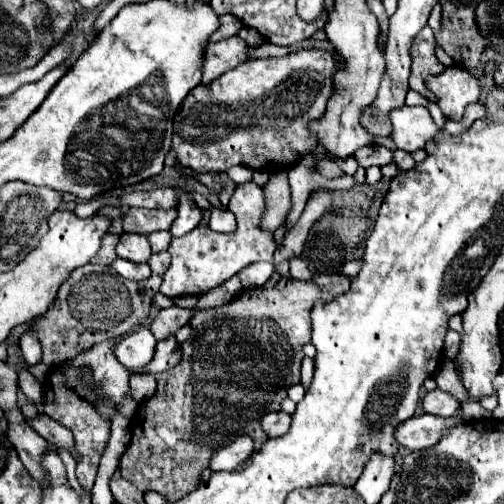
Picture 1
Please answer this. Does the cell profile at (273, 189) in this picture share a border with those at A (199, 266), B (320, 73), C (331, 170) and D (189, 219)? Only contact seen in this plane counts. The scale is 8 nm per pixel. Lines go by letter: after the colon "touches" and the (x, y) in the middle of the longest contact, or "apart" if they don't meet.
A: touches (264, 213)
B: touches (278, 170)
C: apart
D: apart

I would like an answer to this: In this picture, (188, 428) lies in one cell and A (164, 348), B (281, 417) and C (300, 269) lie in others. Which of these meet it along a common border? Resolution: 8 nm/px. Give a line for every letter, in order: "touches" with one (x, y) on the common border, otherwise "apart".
A: touches (175, 364)
B: touches (261, 420)
C: touches (301, 279)

